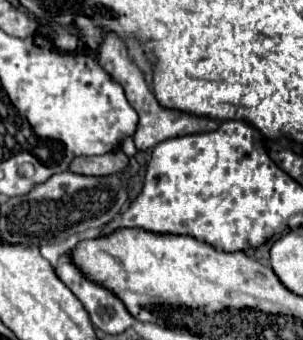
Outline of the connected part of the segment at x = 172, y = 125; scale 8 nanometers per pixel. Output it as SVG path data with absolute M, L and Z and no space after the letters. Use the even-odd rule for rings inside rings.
M109 33L103 39L97 57L99 57L99 63L105 67L105 71L109 71L109 75L125 89L127 101L139 113L139 125L137 125L137 131L133 135L135 147L139 151L151 149L157 143L161 143L165 139L171 139L171 137L189 135L189 133L201 133L201 131L213 131L213 129L219 127L219 123L209 119L209 117L197 117L197 115L191 115L191 113L183 113L183 111L177 111L177 109L165 109L163 105L159 105L159 101L153 97L153 91L149 89L149 85L145 81L143 71L137 65L133 65L133 59L129 57L125 41L119 39L115 33Z

